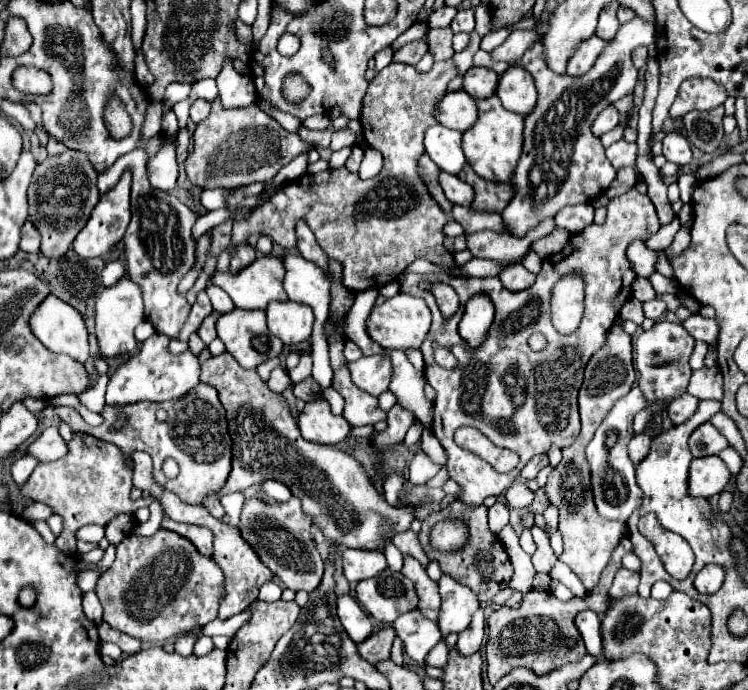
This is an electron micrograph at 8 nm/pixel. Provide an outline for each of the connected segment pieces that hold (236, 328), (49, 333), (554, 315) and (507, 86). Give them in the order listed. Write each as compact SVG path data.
M234 309L230 313L222 313L218 315L218 323L216 323L216 331L218 337L222 339L222 343L226 345L226 351L244 367L244 369L254 369L258 367L262 361L270 359L270 357L278 357L284 343L270 335L268 327L266 327L266 313L264 311L246 311L246 309Z
M48 295L46 301L40 303L38 311L30 317L30 327L50 351L66 353L80 363L88 359L88 331L84 319L56 295Z
M578 271L566 273L550 293L550 319L560 335L572 335L584 315L584 279Z
M508 67L500 73L496 95L508 111L528 115L536 103L536 87L530 73L522 67Z

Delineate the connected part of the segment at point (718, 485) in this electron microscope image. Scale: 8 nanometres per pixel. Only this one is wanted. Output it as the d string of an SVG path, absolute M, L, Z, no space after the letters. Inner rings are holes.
M716 455L692 459L690 475L688 475L690 495L704 497L704 499L712 497L716 493L722 493L728 481L730 481L730 471Z

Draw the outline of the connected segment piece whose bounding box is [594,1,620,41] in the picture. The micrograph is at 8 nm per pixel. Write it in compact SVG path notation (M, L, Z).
M618 1L614 3L608 3L602 13L600 13L600 19L598 19L598 27L596 27L596 33L600 39L612 39L616 29L618 29L618 19L616 19L616 9L618 9Z

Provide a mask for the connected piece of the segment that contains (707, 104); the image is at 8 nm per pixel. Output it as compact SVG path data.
M690 77L680 85L678 97L670 107L672 117L682 117L692 109L708 111L726 101L726 89L720 83L714 83L706 77Z

